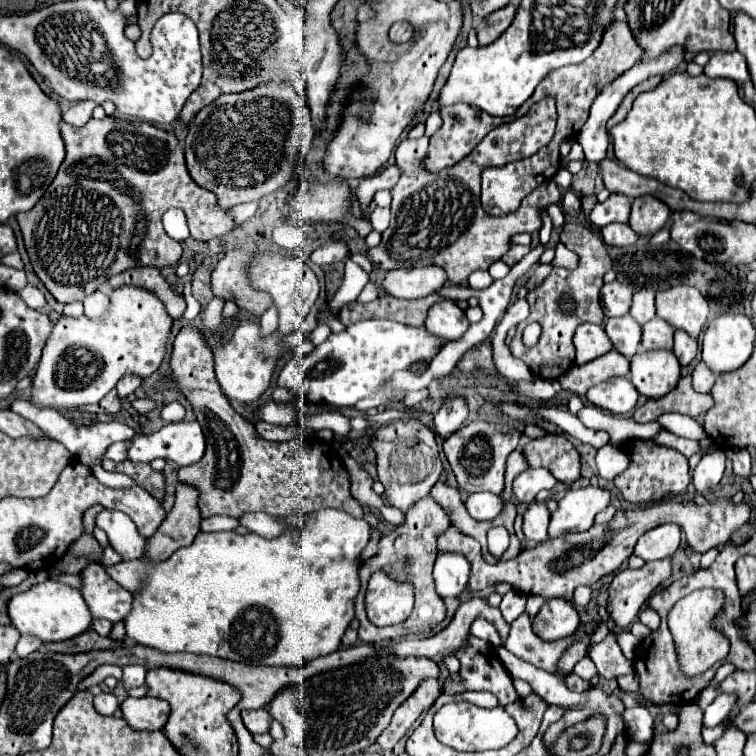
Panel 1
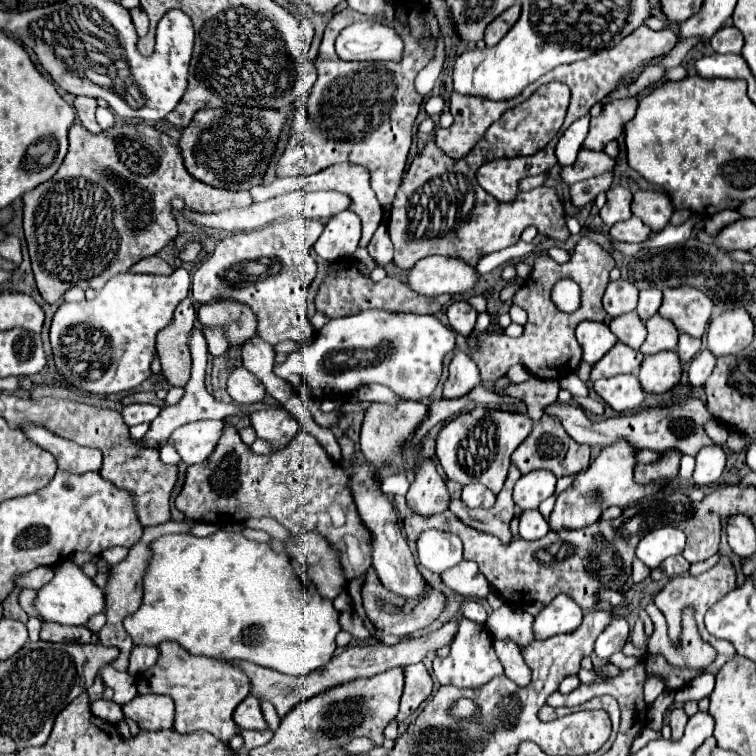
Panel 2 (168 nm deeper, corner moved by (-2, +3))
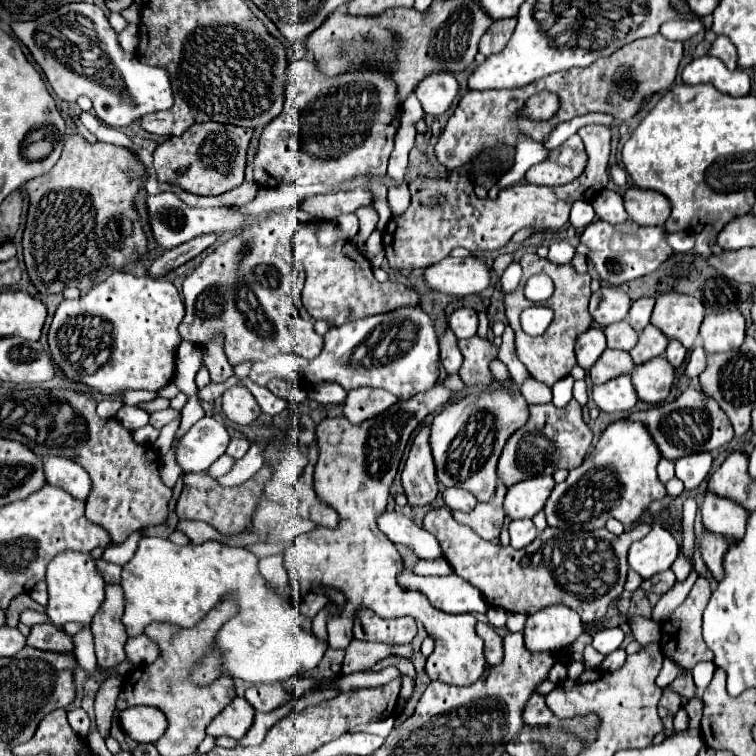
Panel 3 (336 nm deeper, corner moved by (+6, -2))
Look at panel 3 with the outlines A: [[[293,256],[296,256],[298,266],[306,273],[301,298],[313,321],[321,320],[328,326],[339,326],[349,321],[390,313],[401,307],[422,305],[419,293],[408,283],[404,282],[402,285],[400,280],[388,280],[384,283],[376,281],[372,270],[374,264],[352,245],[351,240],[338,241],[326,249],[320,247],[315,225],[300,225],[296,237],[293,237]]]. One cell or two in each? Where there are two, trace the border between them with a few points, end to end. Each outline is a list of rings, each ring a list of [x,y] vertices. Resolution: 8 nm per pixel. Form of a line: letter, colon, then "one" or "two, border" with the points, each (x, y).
A: one

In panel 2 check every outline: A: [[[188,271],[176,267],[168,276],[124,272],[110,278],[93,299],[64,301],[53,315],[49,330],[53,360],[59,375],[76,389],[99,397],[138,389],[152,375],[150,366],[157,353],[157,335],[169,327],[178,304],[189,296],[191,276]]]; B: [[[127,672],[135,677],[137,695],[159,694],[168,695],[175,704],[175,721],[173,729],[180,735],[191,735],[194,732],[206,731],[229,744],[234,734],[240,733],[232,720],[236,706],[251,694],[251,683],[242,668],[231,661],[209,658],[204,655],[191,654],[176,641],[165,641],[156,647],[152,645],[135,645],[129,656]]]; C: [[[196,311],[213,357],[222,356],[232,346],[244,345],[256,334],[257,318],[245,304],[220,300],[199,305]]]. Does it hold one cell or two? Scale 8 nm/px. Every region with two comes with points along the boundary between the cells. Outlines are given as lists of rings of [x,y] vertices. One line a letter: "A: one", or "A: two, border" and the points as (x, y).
A: one
B: two, border (157, 647), (158, 655), (155, 662), (135, 677)
C: two, border (204, 330), (207, 328), (218, 328), (229, 347)

